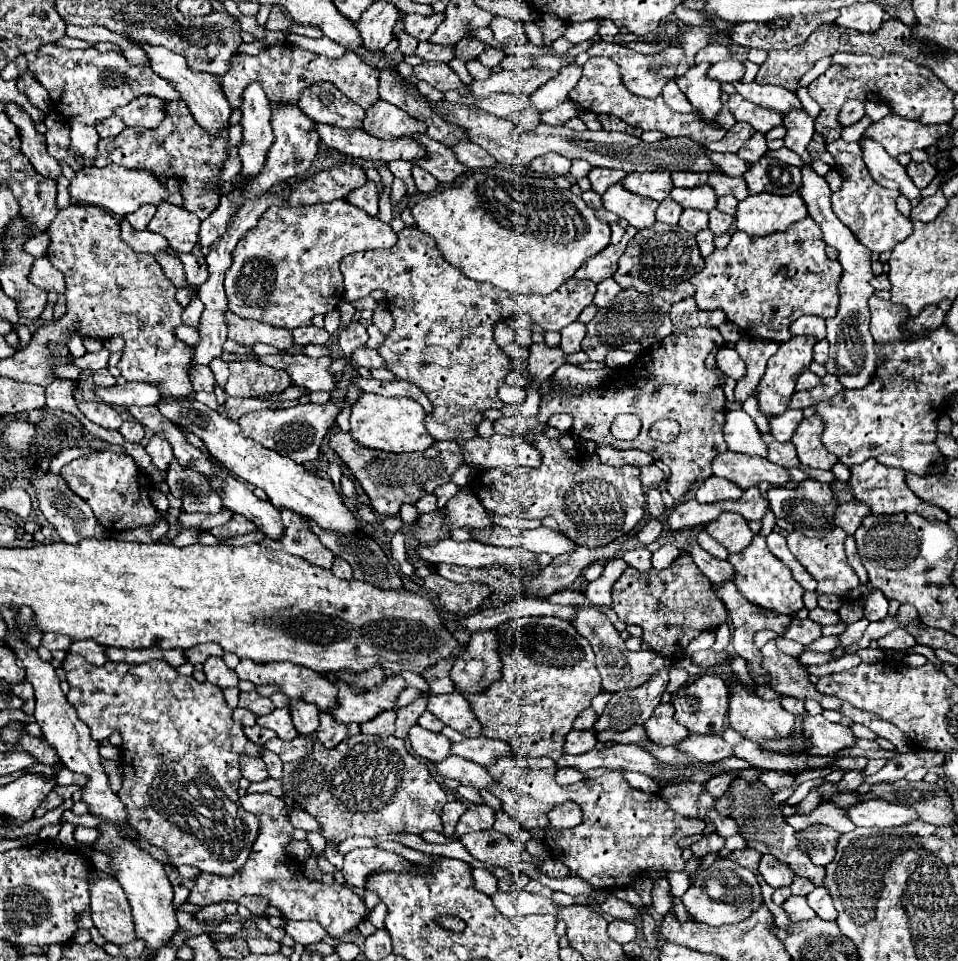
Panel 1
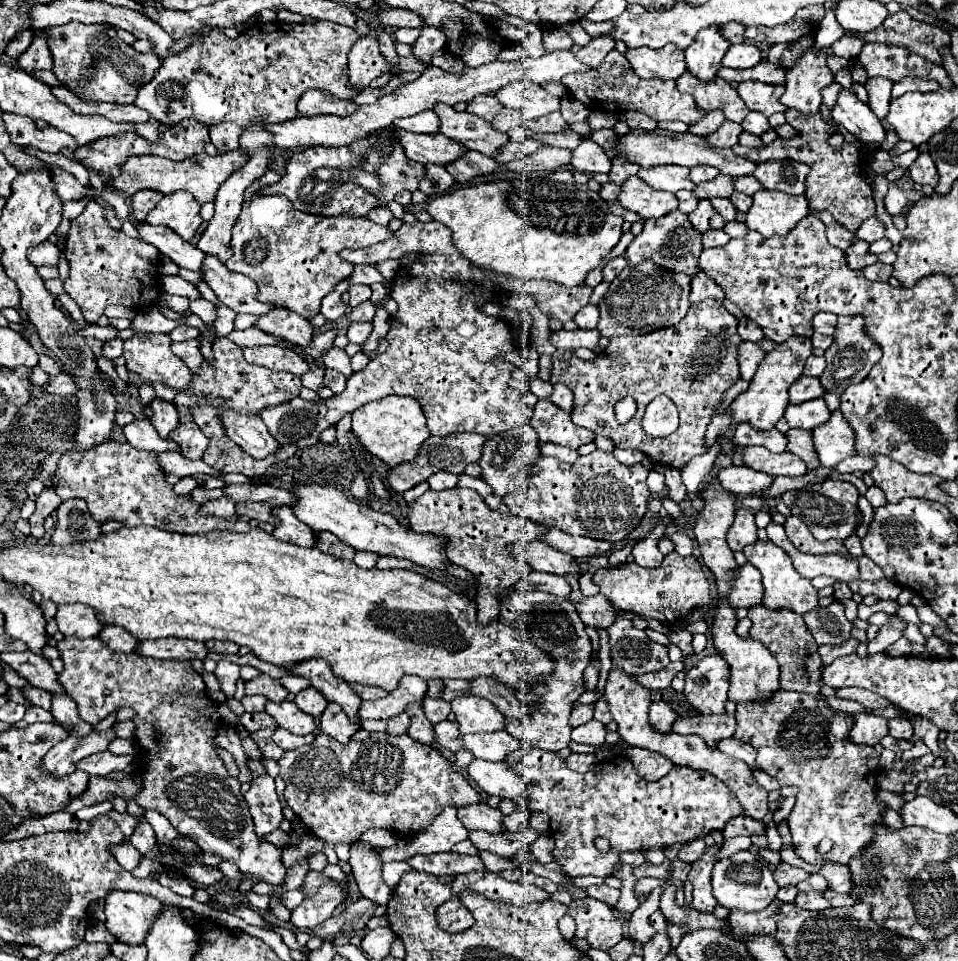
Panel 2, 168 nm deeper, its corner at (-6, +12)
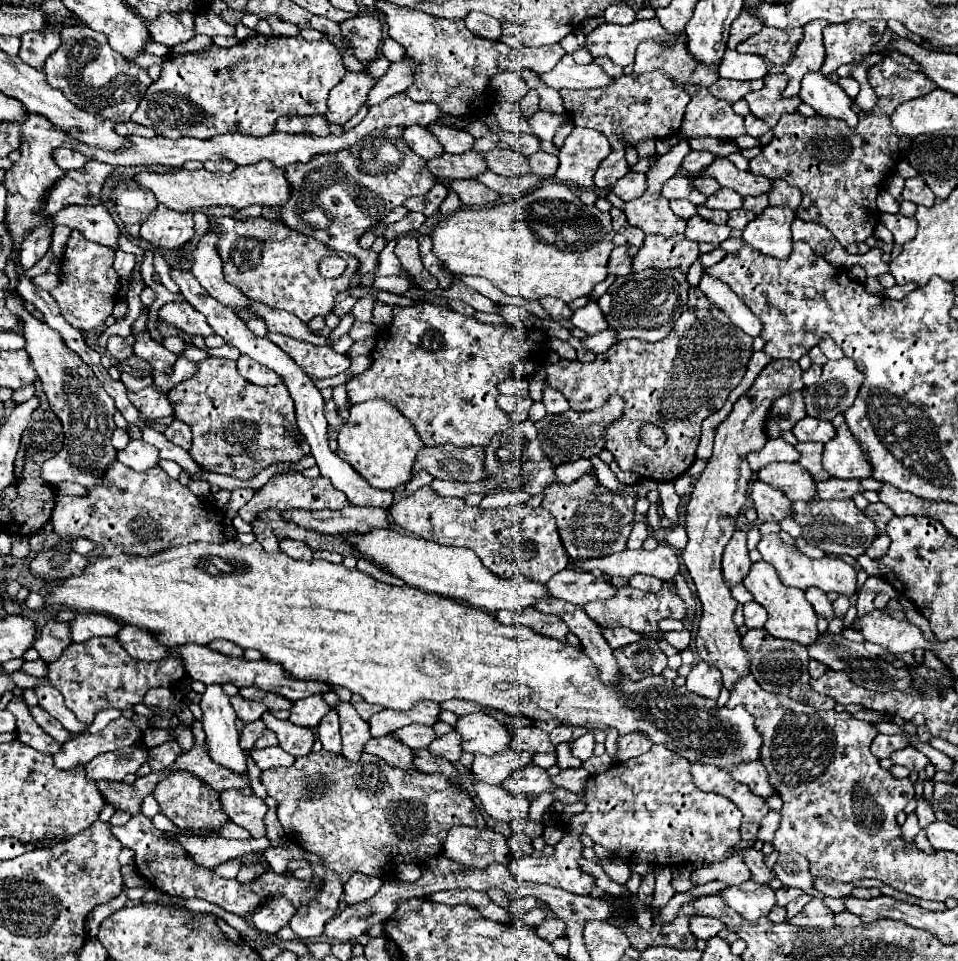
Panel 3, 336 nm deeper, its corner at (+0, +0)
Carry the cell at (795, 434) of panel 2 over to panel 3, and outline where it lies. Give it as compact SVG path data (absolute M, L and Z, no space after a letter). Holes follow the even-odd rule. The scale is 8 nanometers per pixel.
M797 443L795 447L797 447L797 451L801 451L801 457L799 457L797 463L799 463L801 467L805 467L815 481L829 479L827 471L821 467L823 443Z

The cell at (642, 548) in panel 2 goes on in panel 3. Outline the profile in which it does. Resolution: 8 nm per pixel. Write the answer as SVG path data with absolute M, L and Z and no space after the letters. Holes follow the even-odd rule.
M633 575L629 579L629 585L637 587L641 591L649 591L649 593L657 593L661 589L661 581L657 577L651 577L651 575Z

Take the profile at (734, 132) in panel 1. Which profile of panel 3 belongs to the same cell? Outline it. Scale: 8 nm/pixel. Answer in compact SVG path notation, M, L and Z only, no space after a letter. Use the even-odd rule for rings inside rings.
M693 151L693 153L689 153L689 157L683 159L681 167L685 167L685 171L699 171L699 169L707 167L713 159L715 159L715 155L711 151Z

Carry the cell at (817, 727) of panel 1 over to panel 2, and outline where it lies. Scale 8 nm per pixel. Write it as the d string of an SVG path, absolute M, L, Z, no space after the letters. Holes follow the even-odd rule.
M865 713L855 715L855 727L851 729L853 743L877 745L885 735L889 735L889 725L885 717L865 715Z

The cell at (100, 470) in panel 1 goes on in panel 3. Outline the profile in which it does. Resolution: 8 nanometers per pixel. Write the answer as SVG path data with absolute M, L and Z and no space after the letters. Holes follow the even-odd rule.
M119 461L109 465L101 483L89 489L87 495L57 497L51 519L59 537L87 537L97 545L87 559L123 551L133 555L155 555L167 547L191 541L225 541L225 515L213 501L199 499L179 481L169 479L161 467L137 473Z

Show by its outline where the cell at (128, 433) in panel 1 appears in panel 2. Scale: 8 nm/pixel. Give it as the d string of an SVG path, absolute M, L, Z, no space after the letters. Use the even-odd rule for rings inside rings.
M141 419L141 421L133 421L127 427L123 427L123 435L127 439L127 443L131 447L135 447L137 451L153 451L153 453L161 453L161 451L169 451L169 443L167 439L163 439L155 427L151 425L149 419Z

